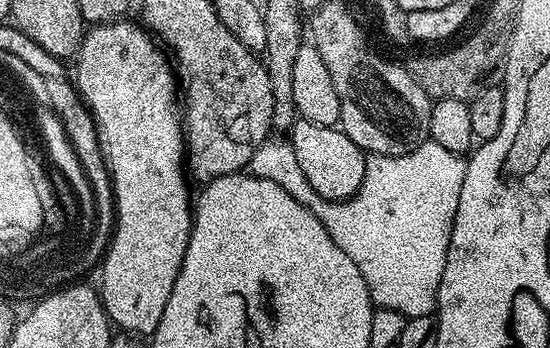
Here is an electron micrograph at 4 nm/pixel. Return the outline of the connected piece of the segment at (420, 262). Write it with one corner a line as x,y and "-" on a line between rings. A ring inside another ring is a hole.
431,138
401,156
369,155
364,162
362,186
348,200
324,200
312,189
302,166
298,166
298,158
294,158
291,142
264,140
254,150
247,171
278,182
286,194
313,212
366,278
375,307
398,310
411,318
435,313
465,163
461,153
446,150

